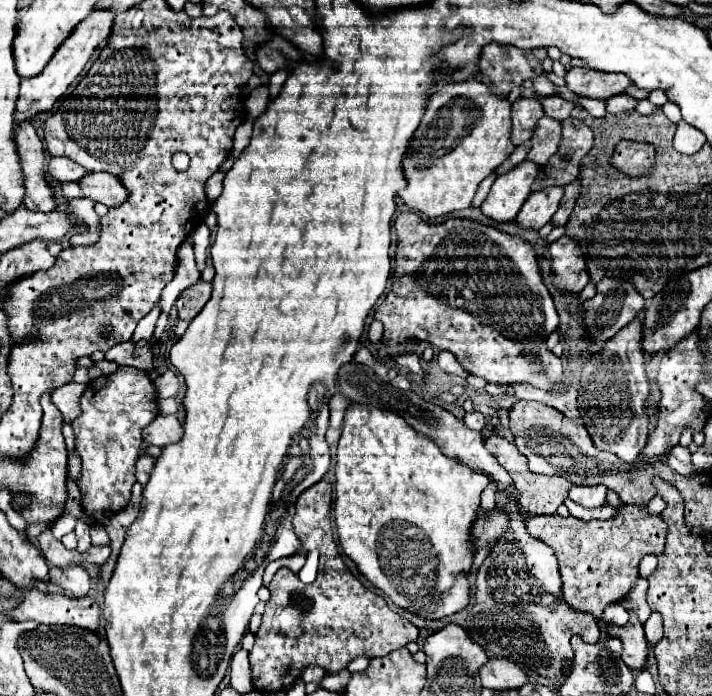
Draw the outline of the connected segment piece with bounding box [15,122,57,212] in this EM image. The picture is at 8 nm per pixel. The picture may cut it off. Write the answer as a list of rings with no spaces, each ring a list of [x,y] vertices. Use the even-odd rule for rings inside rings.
[[[17,122],[15,124],[15,144],[19,150],[19,164],[25,176],[25,190],[27,198],[23,202],[25,208],[37,212],[51,212],[55,210],[53,192],[45,182],[45,152],[43,144],[33,128],[31,122]]]

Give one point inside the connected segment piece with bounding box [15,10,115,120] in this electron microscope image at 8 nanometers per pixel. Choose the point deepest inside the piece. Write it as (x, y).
(38, 93)

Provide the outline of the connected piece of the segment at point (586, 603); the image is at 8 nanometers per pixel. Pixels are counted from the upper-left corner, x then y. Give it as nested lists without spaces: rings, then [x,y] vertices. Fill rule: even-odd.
[[[623,506],[615,518],[591,522],[581,522],[573,516],[563,518],[559,514],[527,514],[527,530],[533,538],[539,538],[553,548],[559,562],[565,602],[571,608],[589,612],[601,620],[605,606],[625,598],[639,578],[639,558],[643,554],[658,556],[663,552],[668,526],[659,516],[651,516],[647,508]]]

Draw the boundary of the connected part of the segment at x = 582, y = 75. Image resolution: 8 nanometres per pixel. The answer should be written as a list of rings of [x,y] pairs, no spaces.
[[[571,68],[565,74],[567,88],[577,92],[579,96],[587,98],[601,98],[607,100],[613,94],[625,92],[631,80],[625,74],[611,74],[611,72],[597,72],[591,68]]]

